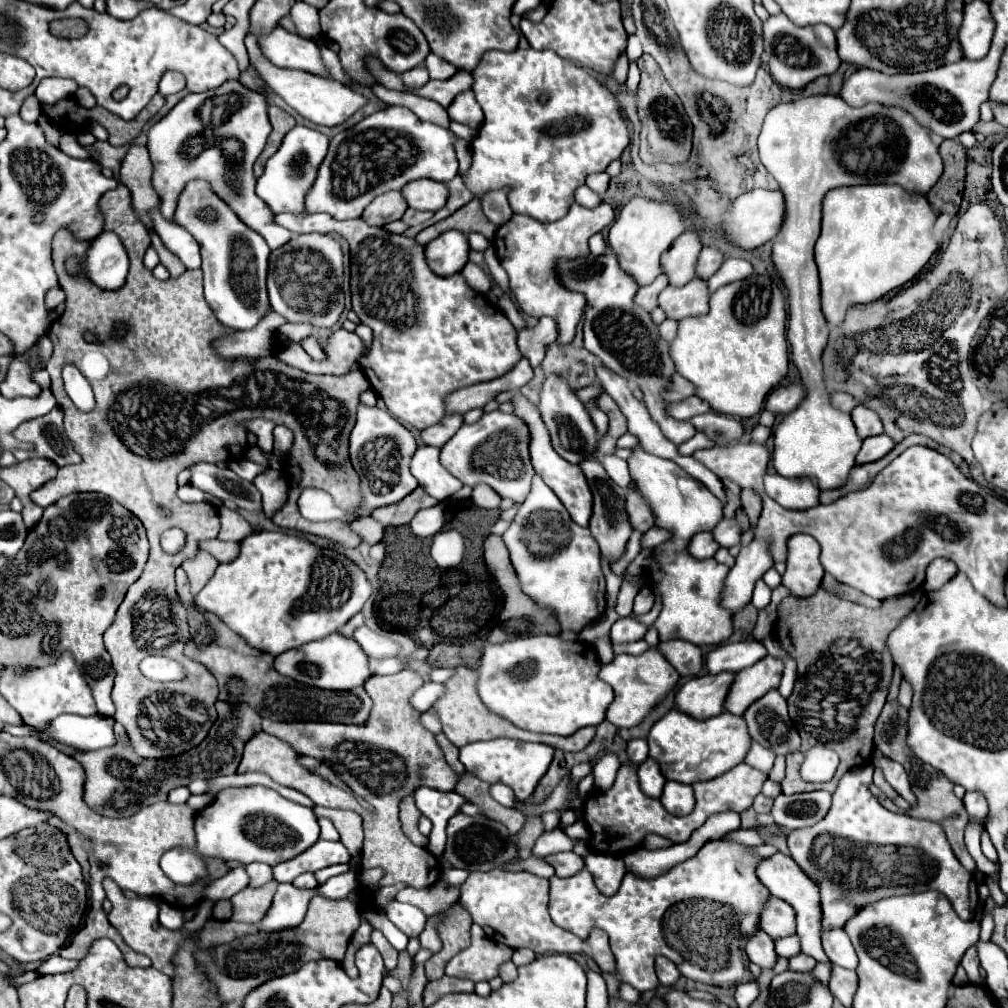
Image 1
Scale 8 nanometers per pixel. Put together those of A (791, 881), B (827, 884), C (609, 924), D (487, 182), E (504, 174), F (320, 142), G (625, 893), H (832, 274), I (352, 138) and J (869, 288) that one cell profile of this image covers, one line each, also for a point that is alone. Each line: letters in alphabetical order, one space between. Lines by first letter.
A
B
C G
D E
F
H J
I

